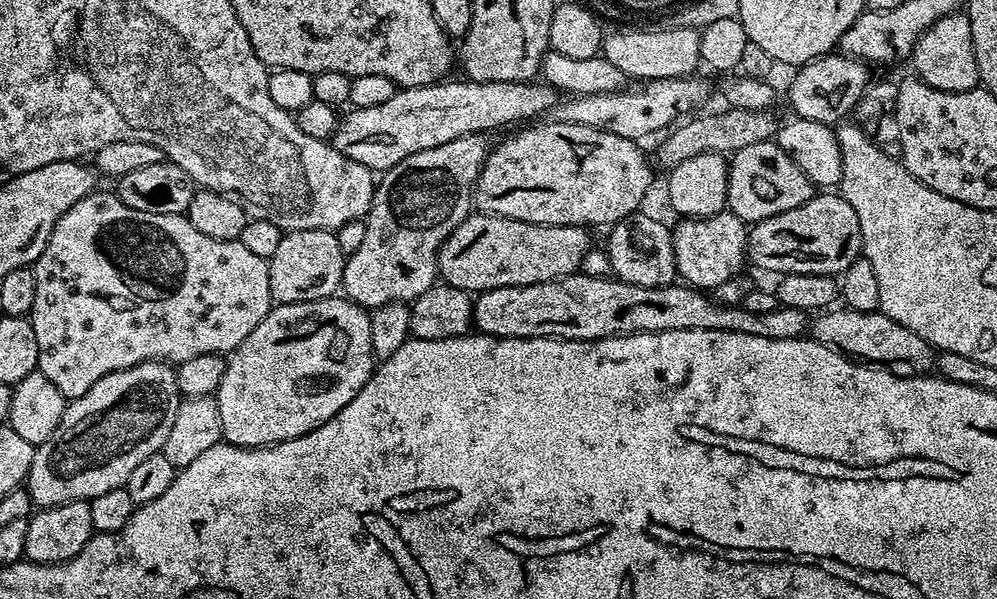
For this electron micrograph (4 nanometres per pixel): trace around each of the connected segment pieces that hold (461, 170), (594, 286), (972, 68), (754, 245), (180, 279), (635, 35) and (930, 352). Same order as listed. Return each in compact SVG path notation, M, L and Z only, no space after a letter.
M475 132L469 136L462 138L454 138L454 142L446 142L442 146L434 146L430 150L418 150L418 154L410 154L410 158L406 158L402 162L398 162L393 168L387 169L379 177L376 185L376 193L372 199L372 209L368 211L366 223L366 239L362 241L362 246L358 246L358 250L354 250L354 254L350 254L344 261L344 278L342 281L342 292L349 300L353 300L360 308L371 310L380 306L386 306L390 302L398 302L399 304L408 304L413 300L417 300L422 294L426 294L426 290L430 290L433 284L438 280L438 257L441 246L446 242L446 238L453 232L458 225L463 222L474 208L474 185L480 176L482 166L486 162L490 151L489 137L483 132Z
M573 274L541 284L481 292L472 306L472 323L477 333L506 338L552 336L556 340L605 340L607 336L632 336L636 332L705 328L745 332L758 338L795 340L805 335L810 316L802 310L779 306L770 308L766 314L749 312L743 306L722 306L711 295L676 282L665 288L647 288L608 276Z
M963 11L952 12L946 18L938 18L934 26L920 35L912 48L910 65L923 84L943 92L965 92L980 84L978 62L974 58L974 38L970 34L970 22Z
M836 192L815 193L802 206L755 221L748 231L745 255L750 264L766 272L838 276L863 249L861 227L854 208Z
M103 190L91 192L86 198L74 202L74 206L66 210L66 214L62 214L50 234L50 242L46 242L46 250L42 250L36 260L34 271L36 285L30 319L34 326L34 338L38 338L38 371L50 378L54 386L58 386L65 401L86 394L86 390L90 390L90 386L94 386L98 378L147 360L163 360L166 364L178 366L182 362L190 362L190 358L202 358L202 354L231 354L248 337L250 330L254 330L254 326L258 326L258 322L262 322L262 318L266 318L266 314L274 307L268 261L258 258L258 254L251 250L246 250L240 240L209 238L207 234L201 234L184 214L146 214L142 210L130 210L130 206L126 206L119 195L112 193L111 196Z
M665 26L657 32L612 32L603 37L602 54L622 74L633 81L669 80L675 76L691 77L696 67L701 67L700 35L694 28L673 28Z
M843 306L825 310L815 317L810 324L811 339L817 340L835 352L865 365L881 368L895 376L923 376L934 368L934 349L931 344L918 338L914 330L898 326L885 312L859 312Z

